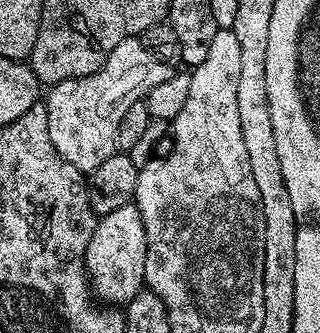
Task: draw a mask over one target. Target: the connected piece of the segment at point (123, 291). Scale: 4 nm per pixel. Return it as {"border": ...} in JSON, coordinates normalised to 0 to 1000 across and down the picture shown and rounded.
{"border":[[[422,607],[381,616],[381,628],[356,628],[356,640],[309,649],[294,688],[294,712],[281,712],[281,736],[269,736],[263,802],[275,811],[281,871],[303,901],[338,916],[394,916],[444,871],[450,859],[450,799],[456,796],[456,676],[444,676],[444,640],[431,640]]]}

